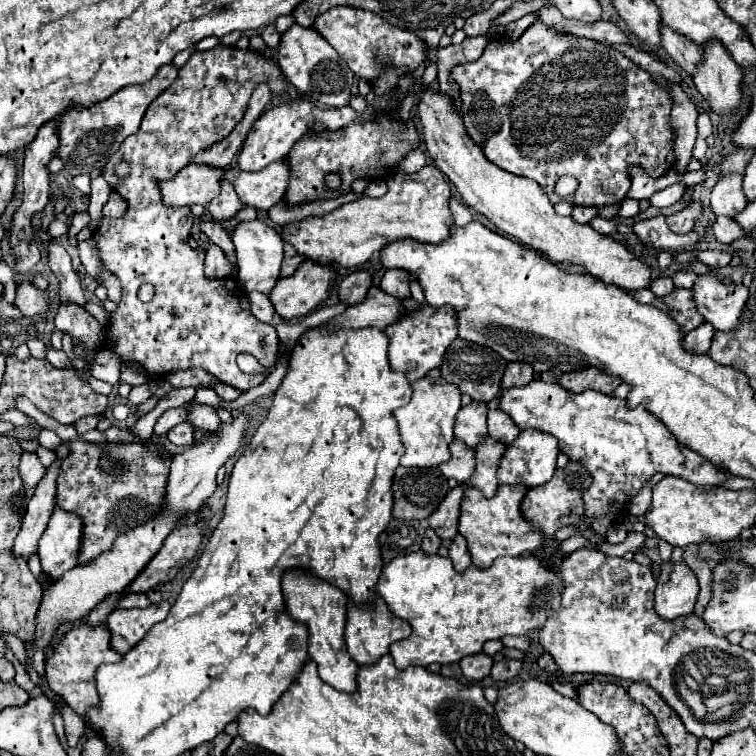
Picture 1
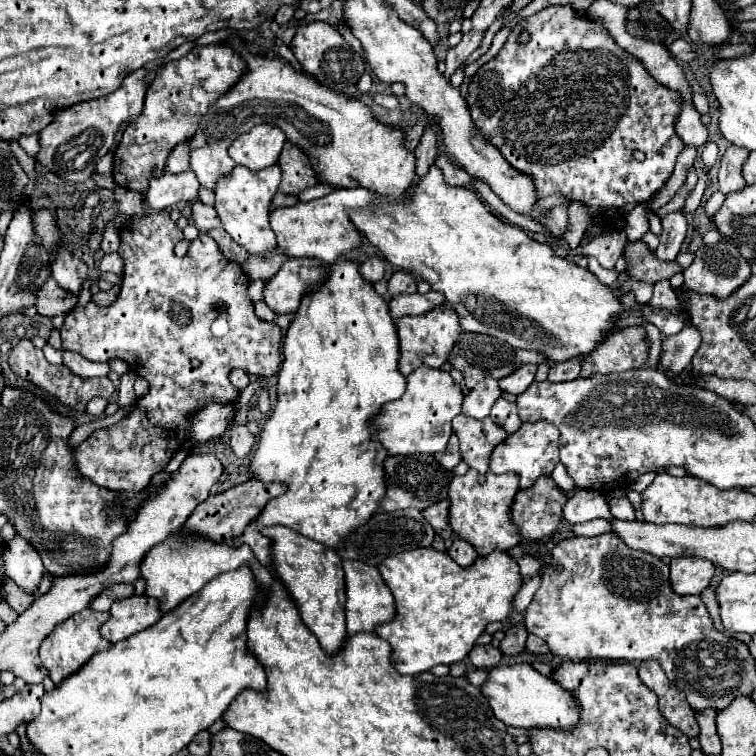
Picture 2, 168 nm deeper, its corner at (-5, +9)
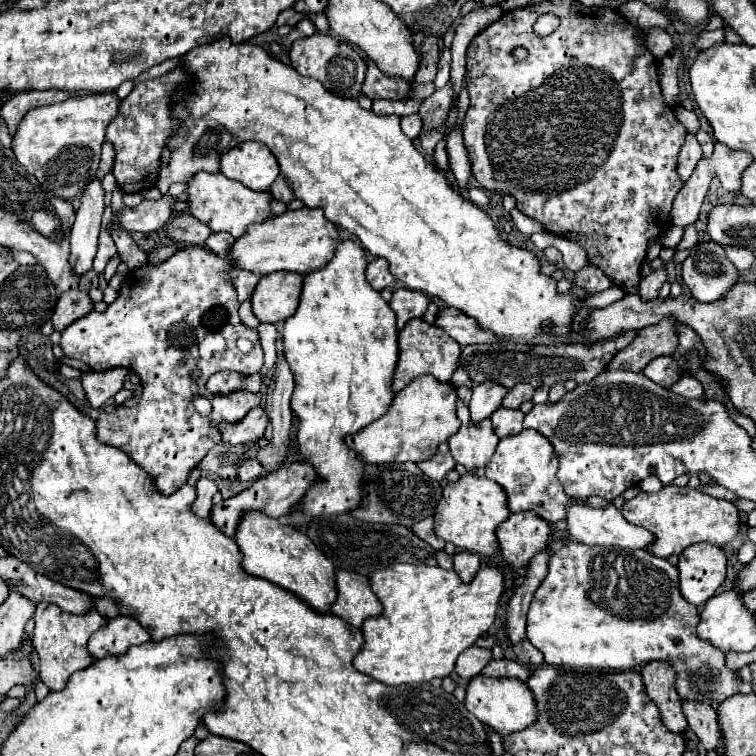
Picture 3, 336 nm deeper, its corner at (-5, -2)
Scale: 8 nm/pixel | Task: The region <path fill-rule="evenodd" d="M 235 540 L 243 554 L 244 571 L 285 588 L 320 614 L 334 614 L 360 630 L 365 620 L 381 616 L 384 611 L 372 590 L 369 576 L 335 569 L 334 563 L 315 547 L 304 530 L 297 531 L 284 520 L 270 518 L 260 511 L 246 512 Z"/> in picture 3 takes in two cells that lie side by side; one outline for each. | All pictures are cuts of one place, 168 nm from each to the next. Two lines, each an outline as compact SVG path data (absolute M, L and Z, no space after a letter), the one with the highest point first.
M250 511L240 520L235 540L243 554L244 571L285 588L320 614L332 614L332 604L337 598L335 566L304 530L297 531L286 521L270 518L263 512Z
M335 569L336 591L337 598L332 604L332 614L339 616L344 622L350 624L350 627L362 629L364 621L368 618L376 618L381 616L384 607L374 594L370 585L369 576L358 574L358 572L351 572L351 570Z

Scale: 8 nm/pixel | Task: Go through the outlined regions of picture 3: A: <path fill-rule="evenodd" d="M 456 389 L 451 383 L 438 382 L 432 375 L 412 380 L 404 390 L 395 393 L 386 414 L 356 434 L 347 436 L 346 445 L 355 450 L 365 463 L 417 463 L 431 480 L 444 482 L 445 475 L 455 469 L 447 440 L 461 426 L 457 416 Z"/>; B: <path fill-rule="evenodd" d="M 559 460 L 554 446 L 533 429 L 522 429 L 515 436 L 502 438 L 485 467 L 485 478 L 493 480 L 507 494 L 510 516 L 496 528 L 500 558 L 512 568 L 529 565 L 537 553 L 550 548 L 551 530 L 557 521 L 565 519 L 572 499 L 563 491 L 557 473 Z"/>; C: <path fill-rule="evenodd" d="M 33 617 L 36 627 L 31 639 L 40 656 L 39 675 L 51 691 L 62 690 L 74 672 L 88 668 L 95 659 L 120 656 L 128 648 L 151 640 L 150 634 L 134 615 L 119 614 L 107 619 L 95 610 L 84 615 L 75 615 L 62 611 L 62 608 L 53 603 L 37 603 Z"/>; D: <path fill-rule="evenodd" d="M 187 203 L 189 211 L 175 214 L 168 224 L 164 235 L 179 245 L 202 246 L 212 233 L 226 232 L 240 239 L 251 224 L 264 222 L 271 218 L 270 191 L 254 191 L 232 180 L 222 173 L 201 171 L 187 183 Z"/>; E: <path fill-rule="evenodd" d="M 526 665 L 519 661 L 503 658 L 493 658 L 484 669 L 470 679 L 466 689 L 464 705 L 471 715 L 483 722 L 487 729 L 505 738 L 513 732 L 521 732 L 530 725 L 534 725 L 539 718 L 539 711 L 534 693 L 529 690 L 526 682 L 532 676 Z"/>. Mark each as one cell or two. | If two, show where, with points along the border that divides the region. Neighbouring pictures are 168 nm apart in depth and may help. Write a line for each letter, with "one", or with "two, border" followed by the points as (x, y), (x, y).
A: two, border (446, 442), (440, 443), (432, 456), (417, 463)
B: two, border (511, 513), (530, 510), (553, 526)
C: two, border (107, 619), (105, 624), (87, 640), (87, 650), (94, 659)
D: two, border (188, 212), (204, 222), (212, 232)
E: two, border (479, 675), (514, 676), (525, 682)

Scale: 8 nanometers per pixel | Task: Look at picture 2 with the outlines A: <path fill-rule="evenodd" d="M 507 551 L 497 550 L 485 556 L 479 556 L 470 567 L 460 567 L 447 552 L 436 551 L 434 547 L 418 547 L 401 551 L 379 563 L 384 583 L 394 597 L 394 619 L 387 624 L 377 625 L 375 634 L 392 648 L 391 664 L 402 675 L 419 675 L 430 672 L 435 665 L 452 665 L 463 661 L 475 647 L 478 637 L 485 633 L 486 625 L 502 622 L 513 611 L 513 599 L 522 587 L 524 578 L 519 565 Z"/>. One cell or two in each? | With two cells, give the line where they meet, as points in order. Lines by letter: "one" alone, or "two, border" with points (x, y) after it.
A: one

